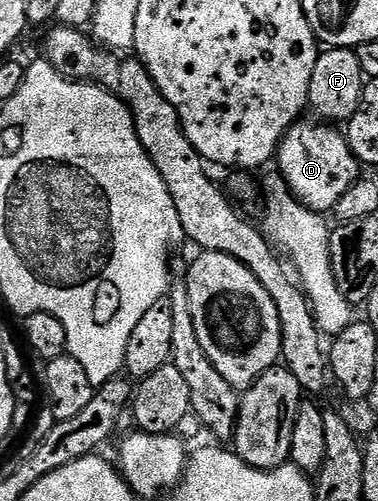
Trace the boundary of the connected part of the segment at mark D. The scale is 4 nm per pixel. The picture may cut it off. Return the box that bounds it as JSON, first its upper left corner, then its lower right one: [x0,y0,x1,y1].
[277,120,361,212]

